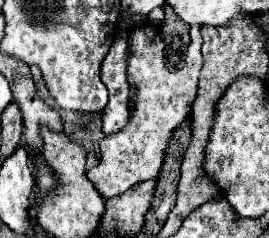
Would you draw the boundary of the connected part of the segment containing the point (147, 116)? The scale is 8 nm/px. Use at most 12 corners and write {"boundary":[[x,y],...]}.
{"boundary":[[158,25],[130,31],[130,119],[86,175],[104,197],[158,177],[190,119],[200,27],[184,61]]}

